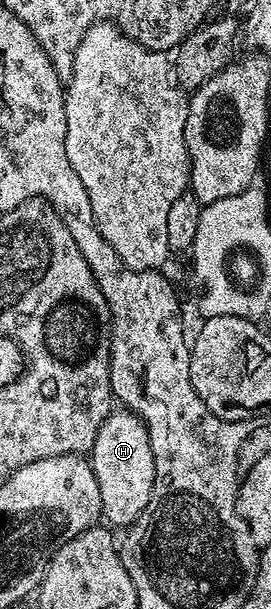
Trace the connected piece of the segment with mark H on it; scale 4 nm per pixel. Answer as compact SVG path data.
M126 409L112 410L97 433L97 441L89 452L89 462L101 489L102 518L108 519L106 522L112 528L130 528L145 505L149 505L155 480L153 449L142 419Z

